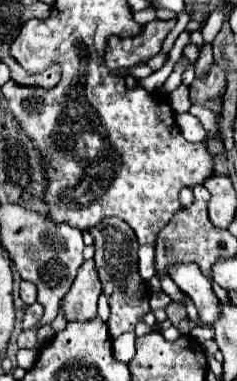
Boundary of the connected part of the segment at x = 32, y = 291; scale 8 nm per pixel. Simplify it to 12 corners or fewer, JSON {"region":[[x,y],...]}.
{"region":[[20,282],[20,298],[24,304],[36,302],[36,286]]}

